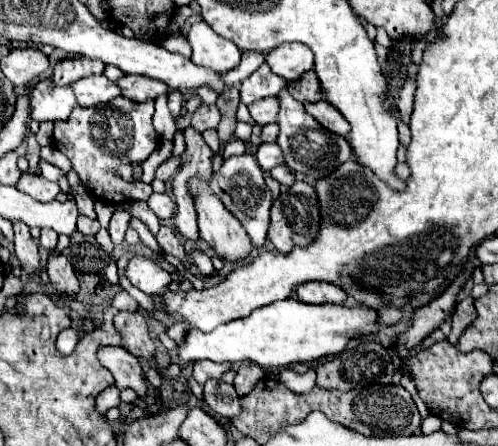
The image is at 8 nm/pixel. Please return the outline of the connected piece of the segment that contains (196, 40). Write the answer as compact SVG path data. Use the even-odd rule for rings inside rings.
M197 22L191 26L187 40L193 48L193 64L211 68L219 74L229 72L241 60L241 50L231 42L213 32L213 28L205 22Z

